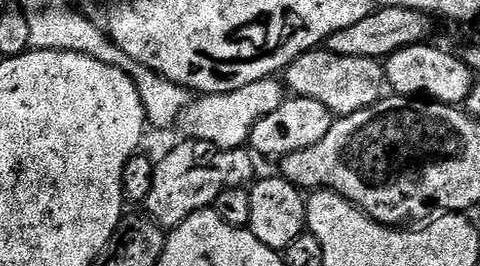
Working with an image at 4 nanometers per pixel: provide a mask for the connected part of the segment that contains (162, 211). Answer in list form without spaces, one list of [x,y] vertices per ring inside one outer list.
[[[180,140],[164,159],[156,162],[154,184],[146,203],[147,217],[160,226],[171,228],[182,224],[182,220],[194,212],[215,207],[218,196],[222,196],[226,188],[247,187],[257,177],[255,161],[257,159],[244,148],[223,150],[213,142]]]

